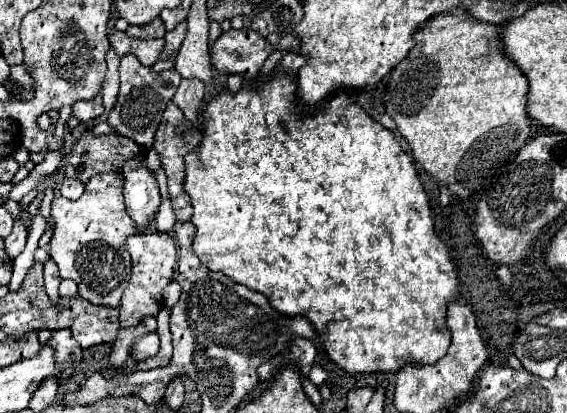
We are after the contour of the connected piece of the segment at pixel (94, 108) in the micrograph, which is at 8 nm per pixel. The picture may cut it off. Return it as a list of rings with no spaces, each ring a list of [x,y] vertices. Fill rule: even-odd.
[[[97,94],[93,100],[83,100],[73,104],[73,116],[79,118],[81,122],[89,122],[97,116],[101,116],[101,94]]]

